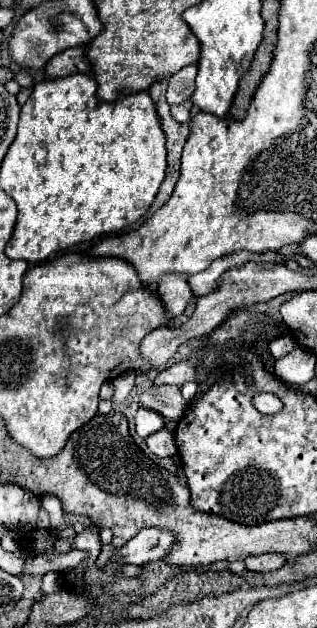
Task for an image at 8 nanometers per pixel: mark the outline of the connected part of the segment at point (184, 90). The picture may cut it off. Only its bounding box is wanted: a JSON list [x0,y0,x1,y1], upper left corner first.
[166,64,196,104]

